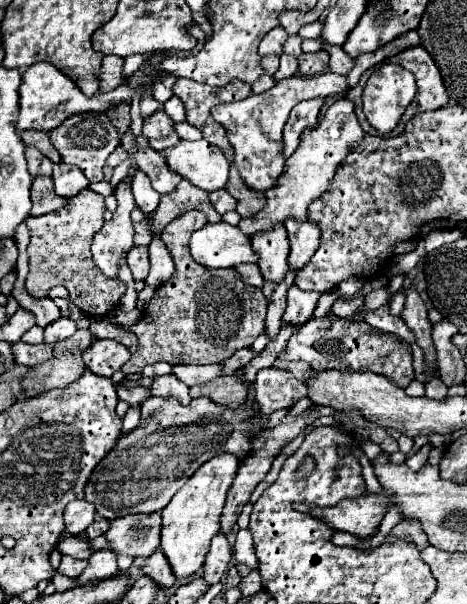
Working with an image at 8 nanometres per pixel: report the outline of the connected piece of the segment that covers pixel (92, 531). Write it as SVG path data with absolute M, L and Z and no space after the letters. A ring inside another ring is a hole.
M96 516L96 518L94 518L94 524L90 524L90 526L86 528L86 536L88 536L88 538L102 536L108 528L110 528L110 522L104 520L104 518L100 518L100 516Z

